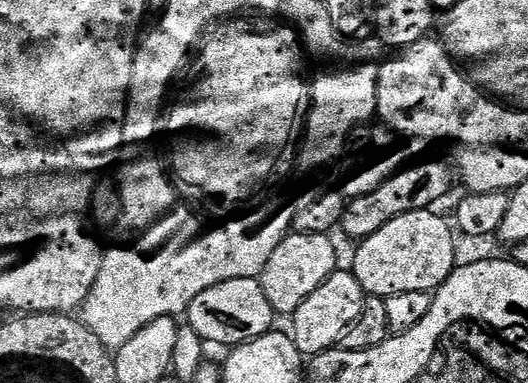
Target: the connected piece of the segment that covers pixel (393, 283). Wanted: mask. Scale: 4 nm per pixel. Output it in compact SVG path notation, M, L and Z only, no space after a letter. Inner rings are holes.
M433 209L413 210L404 216L396 216L396 220L388 220L380 232L372 232L372 236L357 243L352 273L356 280L360 280L360 288L367 296L385 300L400 292L433 292L448 280L456 265L455 231L449 221L446 223L434 213L438 212Z

